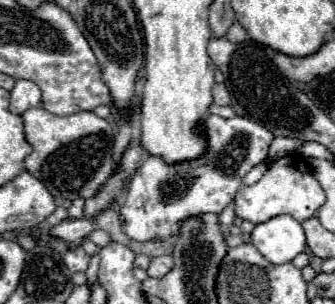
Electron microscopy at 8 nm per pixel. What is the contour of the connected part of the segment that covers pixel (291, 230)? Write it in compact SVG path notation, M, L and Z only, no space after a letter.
M276 216L268 222L256 224L250 242L272 264L286 264L306 248L302 224L292 216Z

